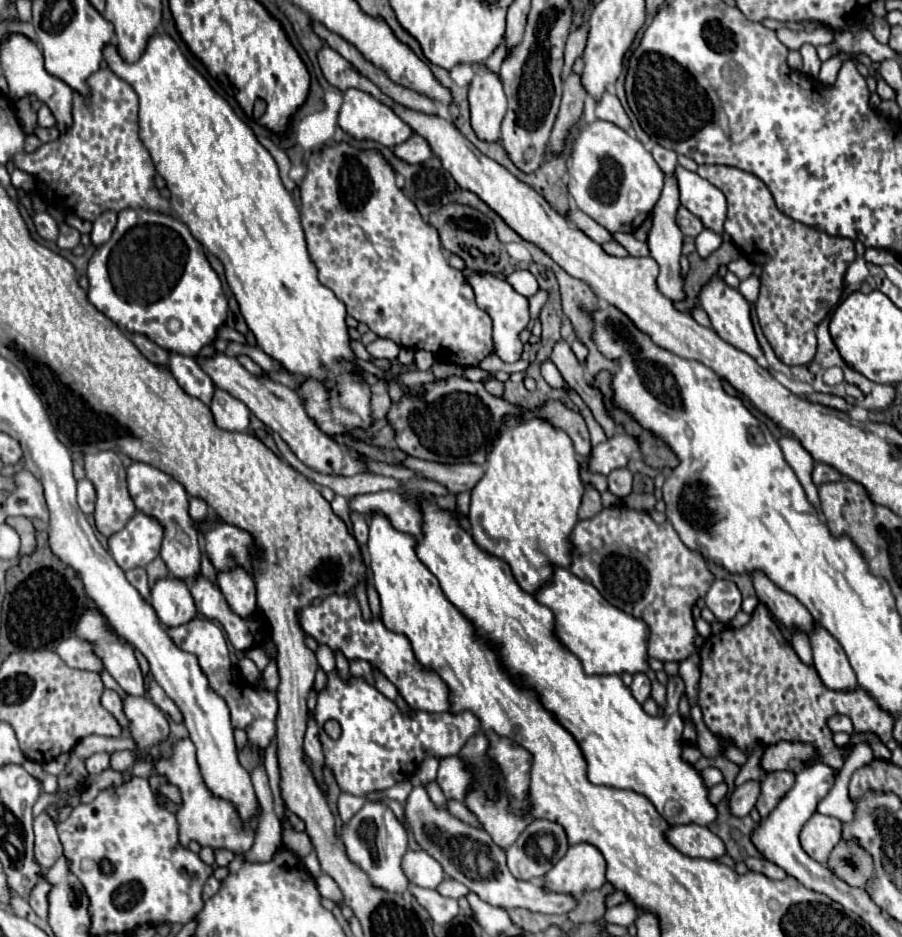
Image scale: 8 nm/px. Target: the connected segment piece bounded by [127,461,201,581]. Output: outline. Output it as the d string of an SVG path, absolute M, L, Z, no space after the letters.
M131 463L127 469L127 485L129 495L137 507L137 511L147 513L147 517L155 517L159 525L163 525L163 543L161 543L161 557L167 563L173 577L179 577L183 581L193 581L201 567L201 549L199 549L199 533L193 525L187 505L189 497L183 485L175 481L171 475L159 471L157 467L149 463Z

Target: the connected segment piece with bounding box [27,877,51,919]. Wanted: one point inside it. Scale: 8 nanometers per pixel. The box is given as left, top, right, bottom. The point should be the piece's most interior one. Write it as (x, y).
(37, 898)

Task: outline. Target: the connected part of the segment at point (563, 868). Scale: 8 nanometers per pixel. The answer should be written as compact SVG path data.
M577 843L543 875L543 891L563 891L581 895L591 889L601 889L605 883L605 859L589 843Z

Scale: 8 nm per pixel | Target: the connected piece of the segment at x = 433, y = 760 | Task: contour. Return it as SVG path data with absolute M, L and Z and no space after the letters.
M425 757L423 763L419 765L417 777L413 777L411 783L413 785L423 785L423 783L435 779L437 777L437 769L439 769L439 759L437 757Z

